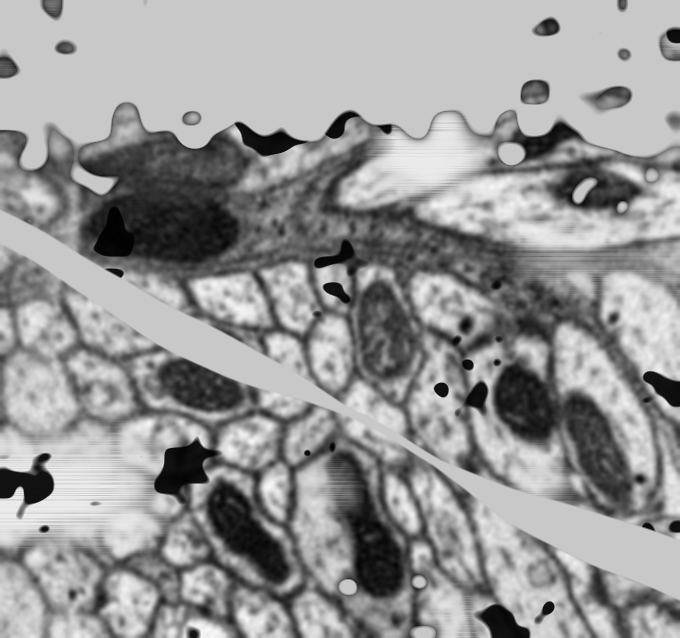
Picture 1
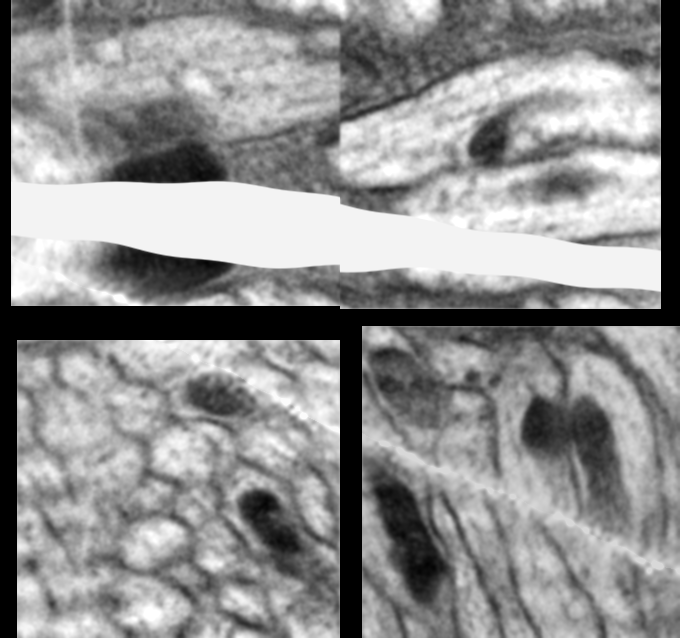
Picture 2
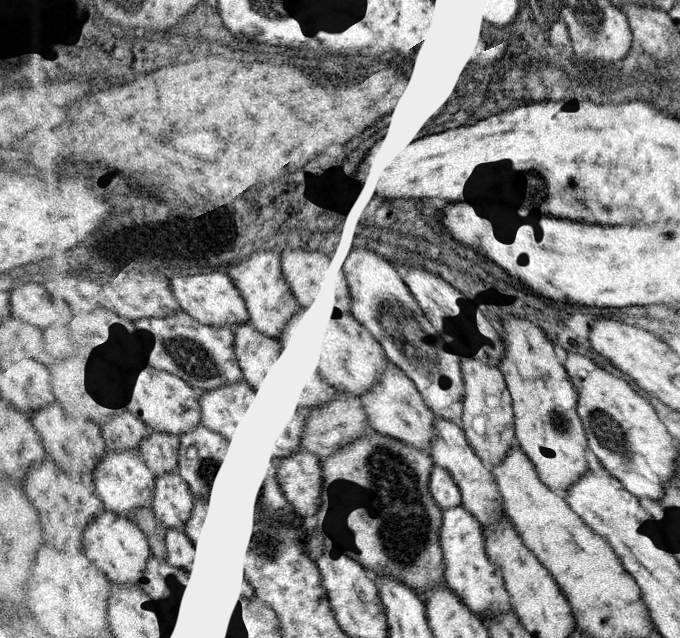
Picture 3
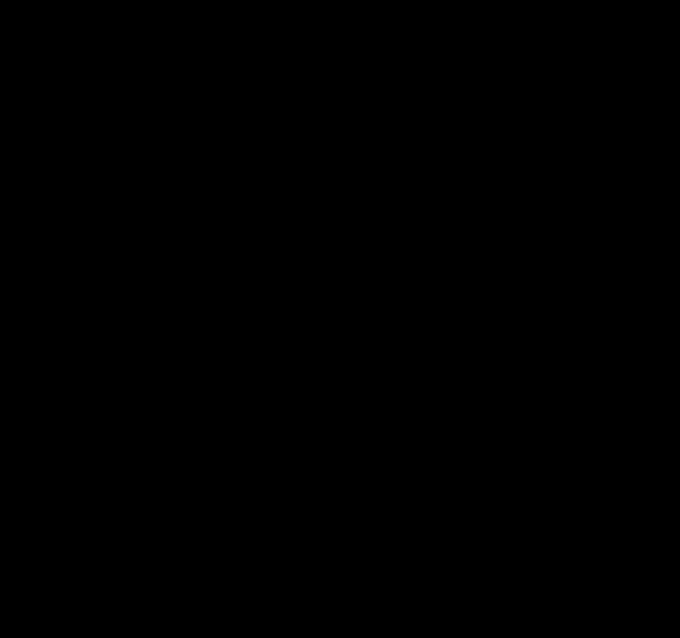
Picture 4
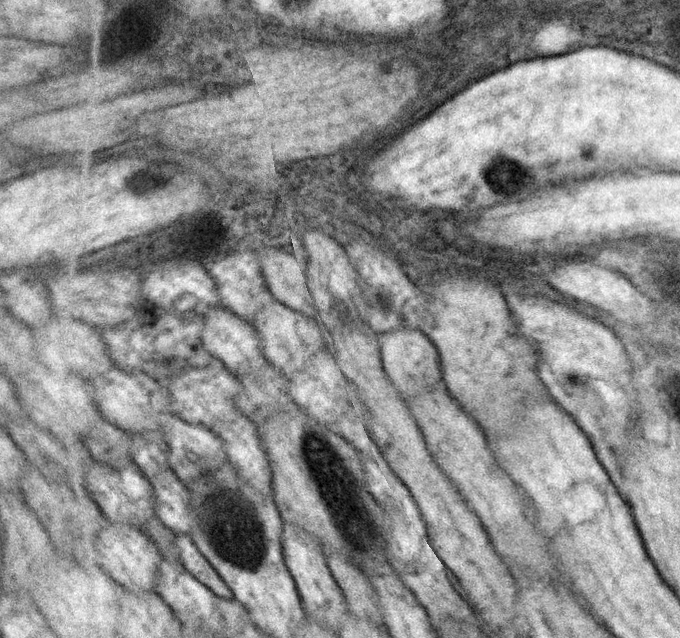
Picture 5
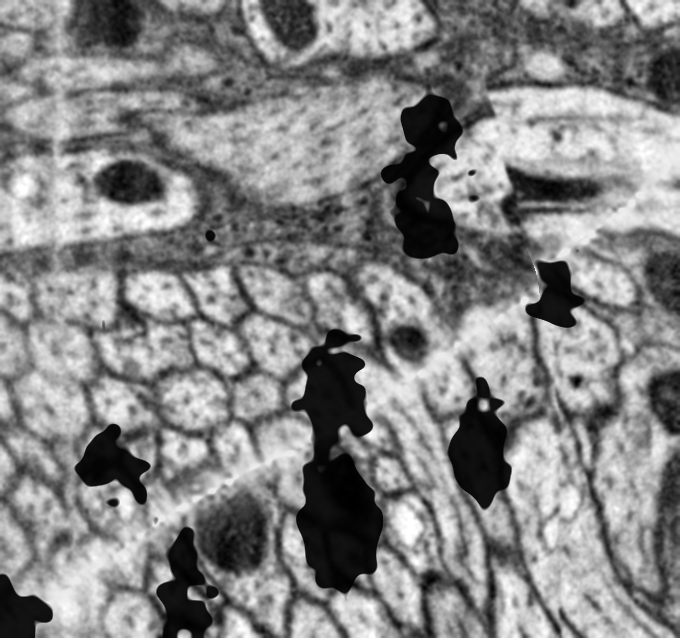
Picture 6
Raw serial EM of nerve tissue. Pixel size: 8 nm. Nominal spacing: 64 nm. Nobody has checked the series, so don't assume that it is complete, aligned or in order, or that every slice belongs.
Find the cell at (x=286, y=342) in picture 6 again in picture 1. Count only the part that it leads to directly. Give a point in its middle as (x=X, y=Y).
(x=333, y=354)

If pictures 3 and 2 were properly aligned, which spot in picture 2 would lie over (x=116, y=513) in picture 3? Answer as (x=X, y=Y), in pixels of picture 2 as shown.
(x=138, y=568)

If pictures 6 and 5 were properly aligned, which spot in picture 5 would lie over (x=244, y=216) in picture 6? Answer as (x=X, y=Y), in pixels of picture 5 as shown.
(x=263, y=196)

